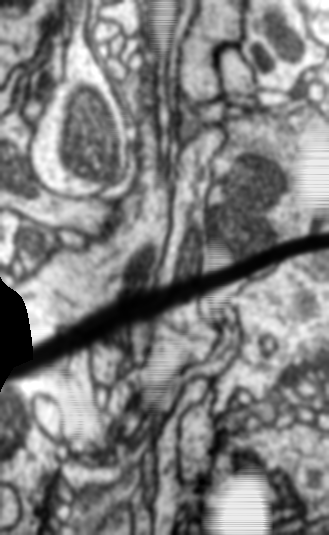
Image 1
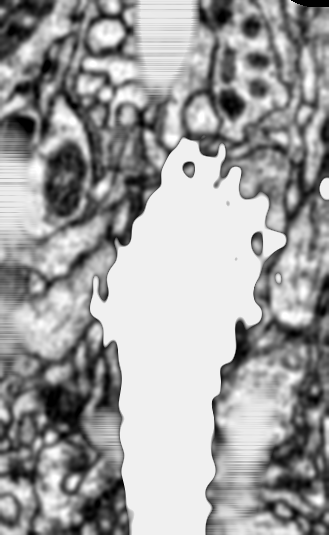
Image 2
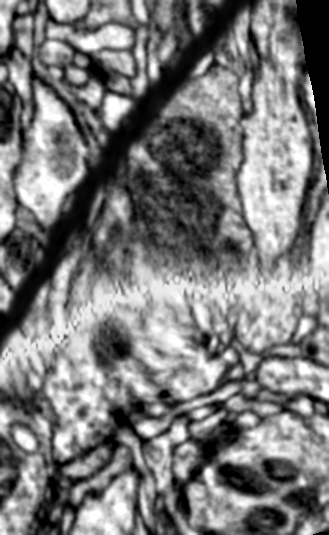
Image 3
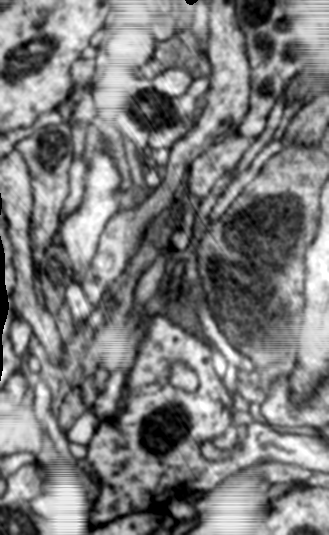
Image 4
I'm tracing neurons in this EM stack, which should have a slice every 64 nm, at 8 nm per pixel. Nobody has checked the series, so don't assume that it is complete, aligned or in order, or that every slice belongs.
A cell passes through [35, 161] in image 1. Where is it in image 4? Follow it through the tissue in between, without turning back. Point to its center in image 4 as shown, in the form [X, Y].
[80, 233]

